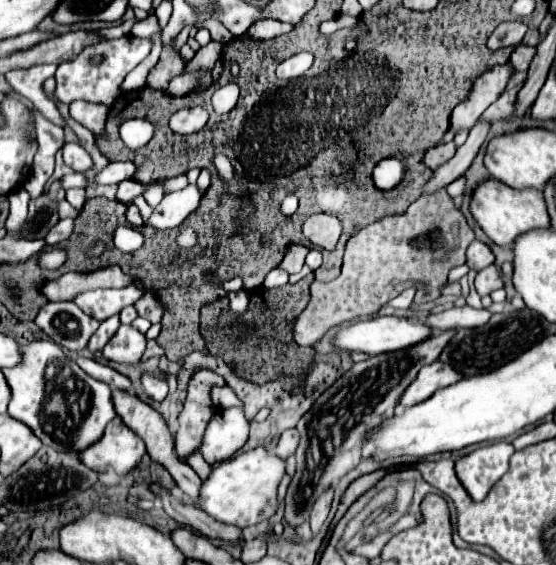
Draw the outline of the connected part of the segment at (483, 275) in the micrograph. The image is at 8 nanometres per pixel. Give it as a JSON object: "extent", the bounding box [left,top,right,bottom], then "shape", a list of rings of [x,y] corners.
{"extent":[475,265,503,297],"shape":[[[489,265],[489,267],[481,269],[477,273],[477,277],[475,277],[475,289],[477,289],[477,293],[481,297],[485,297],[491,291],[501,289],[501,287],[503,287],[503,279],[501,279],[501,273],[499,273],[499,269],[495,265]]]}

